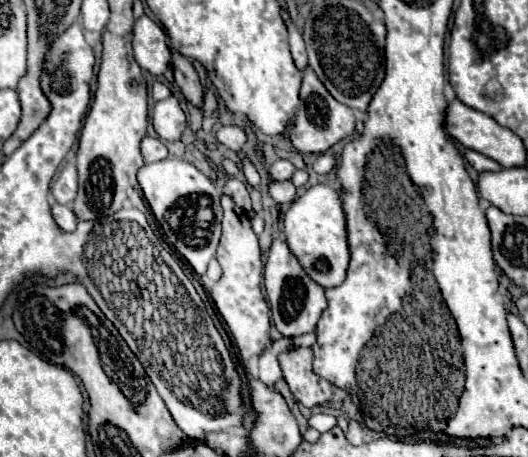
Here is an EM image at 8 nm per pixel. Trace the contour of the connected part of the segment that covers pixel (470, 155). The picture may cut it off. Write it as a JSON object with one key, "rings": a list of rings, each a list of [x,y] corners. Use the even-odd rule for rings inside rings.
{"rings":[[[466,150],[464,158],[466,158],[468,164],[470,164],[474,170],[478,170],[478,172],[484,172],[484,170],[500,170],[500,164],[498,164],[496,160],[488,158],[488,156],[484,156],[484,154],[476,152],[476,150]]]}

